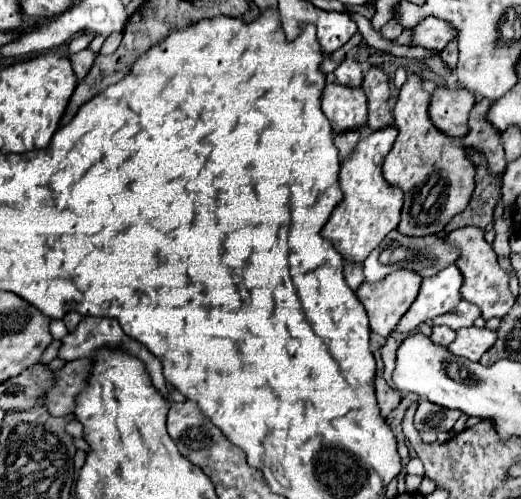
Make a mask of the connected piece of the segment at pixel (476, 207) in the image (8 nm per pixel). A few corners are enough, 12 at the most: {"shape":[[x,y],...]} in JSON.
{"shape":[[470,152],[480,166],[474,196],[446,226],[486,228],[494,220],[502,176],[488,174],[484,156]]}

